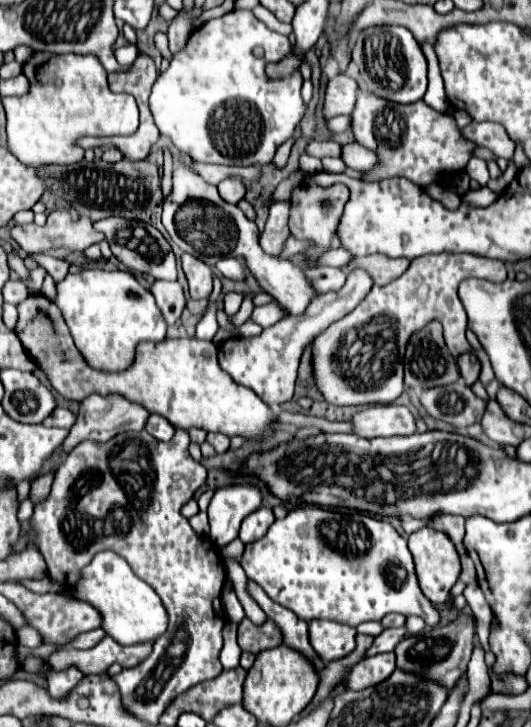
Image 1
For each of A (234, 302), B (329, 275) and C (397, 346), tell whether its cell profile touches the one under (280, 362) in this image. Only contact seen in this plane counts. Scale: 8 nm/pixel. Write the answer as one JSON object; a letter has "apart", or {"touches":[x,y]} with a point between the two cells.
{"A":"apart","B":{"touches":[339,288]},"C":{"touches":[345,314]}}

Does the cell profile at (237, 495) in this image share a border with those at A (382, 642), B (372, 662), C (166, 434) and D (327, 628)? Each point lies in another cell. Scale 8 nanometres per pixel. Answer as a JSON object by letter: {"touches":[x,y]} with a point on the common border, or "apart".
{"A":"apart","B":"apart","C":"apart","D":"apart"}

